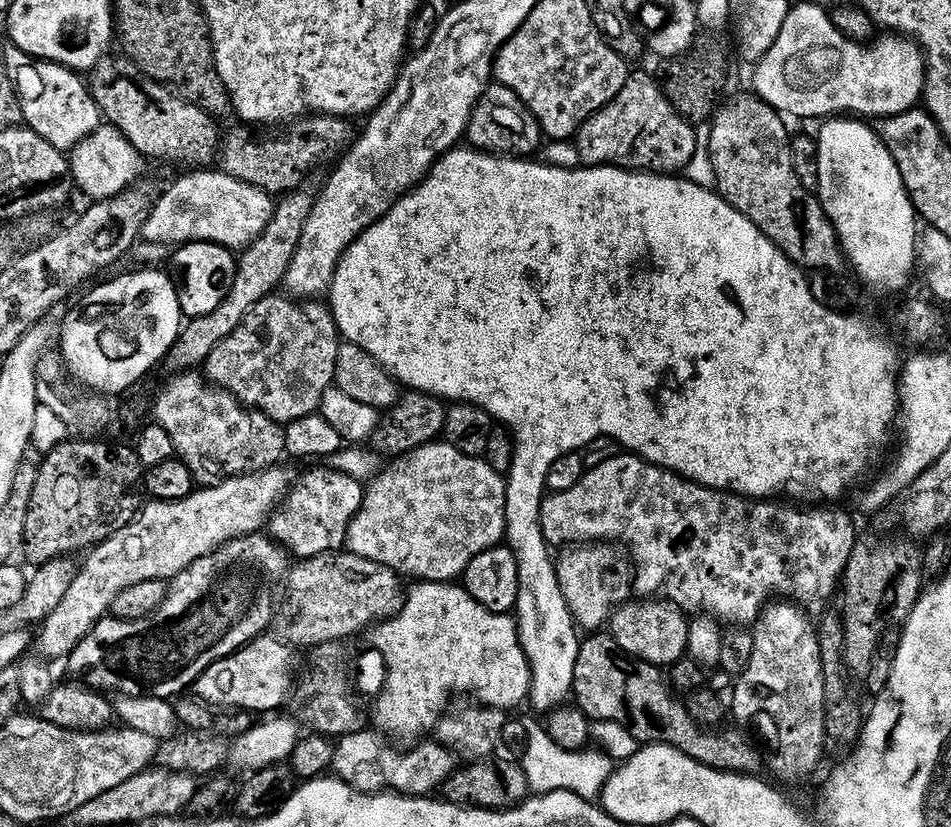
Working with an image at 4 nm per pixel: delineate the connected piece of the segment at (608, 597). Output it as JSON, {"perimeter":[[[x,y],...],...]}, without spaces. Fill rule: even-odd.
{"perimeter":[[[588,542],[573,547],[560,564],[555,565],[556,577],[562,594],[572,611],[572,619],[581,629],[600,630],[612,619],[612,613],[622,604],[627,604],[634,596],[634,568],[629,557],[619,552],[619,547],[608,542]]]}

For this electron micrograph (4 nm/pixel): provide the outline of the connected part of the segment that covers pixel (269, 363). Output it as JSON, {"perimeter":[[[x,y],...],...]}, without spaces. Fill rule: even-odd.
{"perimeter":[[[273,294],[264,300],[257,300],[251,306],[248,316],[229,332],[228,337],[216,347],[206,361],[206,375],[211,383],[231,392],[237,400],[243,396],[260,396],[260,404],[255,411],[276,421],[281,426],[293,424],[298,418],[306,418],[319,413],[322,398],[333,387],[336,378],[338,350],[342,340],[338,335],[336,321],[331,311],[320,302],[308,302],[303,308],[295,299],[287,295]]]}

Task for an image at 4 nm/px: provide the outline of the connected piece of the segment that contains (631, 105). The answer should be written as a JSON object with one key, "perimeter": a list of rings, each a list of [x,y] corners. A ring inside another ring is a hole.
{"perimeter":[[[629,75],[611,104],[591,116],[578,133],[580,156],[588,166],[611,166],[634,172],[680,174],[696,156],[696,132],[652,76]]]}

